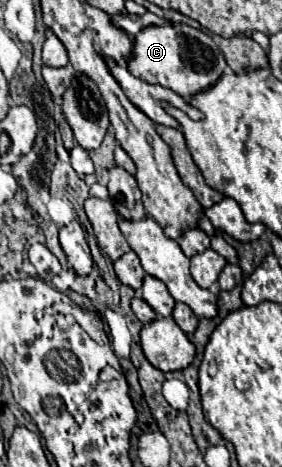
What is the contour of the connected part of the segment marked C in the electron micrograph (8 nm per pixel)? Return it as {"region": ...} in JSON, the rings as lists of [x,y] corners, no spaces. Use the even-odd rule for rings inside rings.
{"region":[[[185,24],[169,26],[149,26],[135,38],[133,58],[127,62],[127,68],[133,76],[149,82],[161,84],[185,100],[209,90],[225,72],[227,62],[219,46],[201,30],[195,30]]]}

